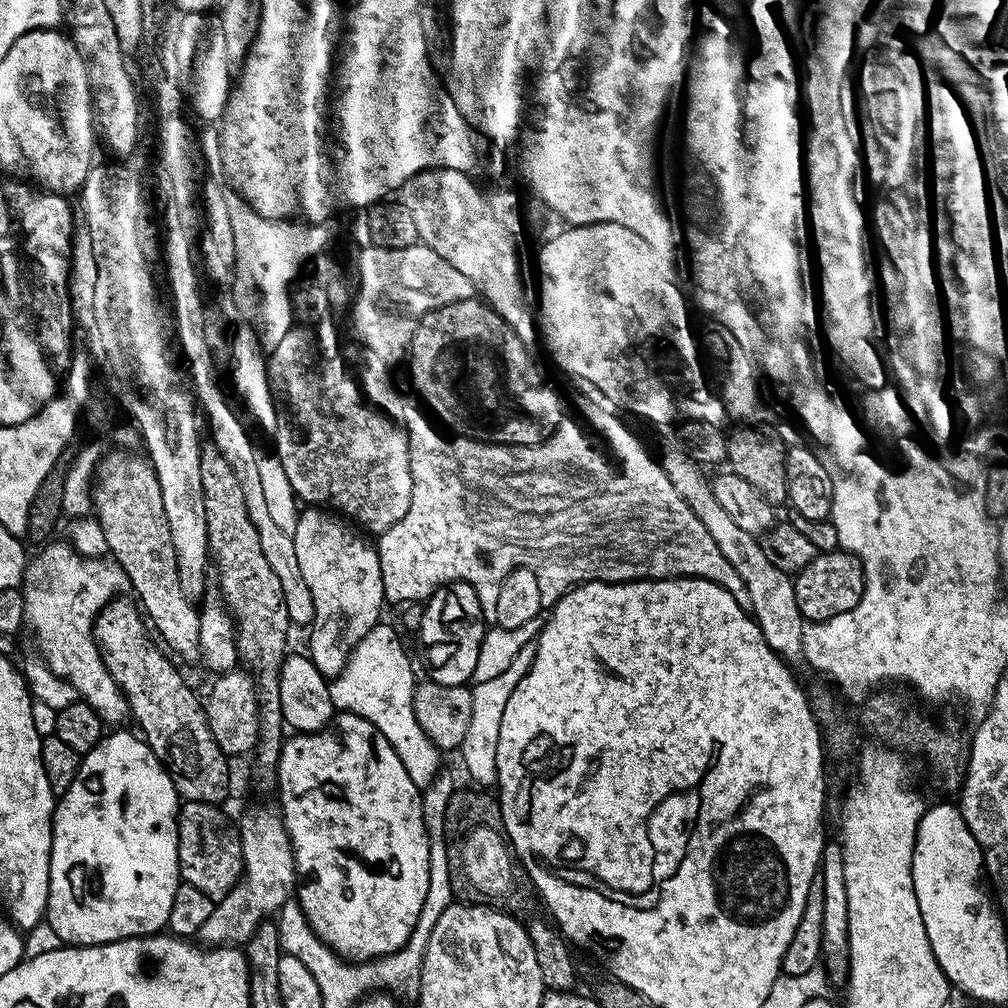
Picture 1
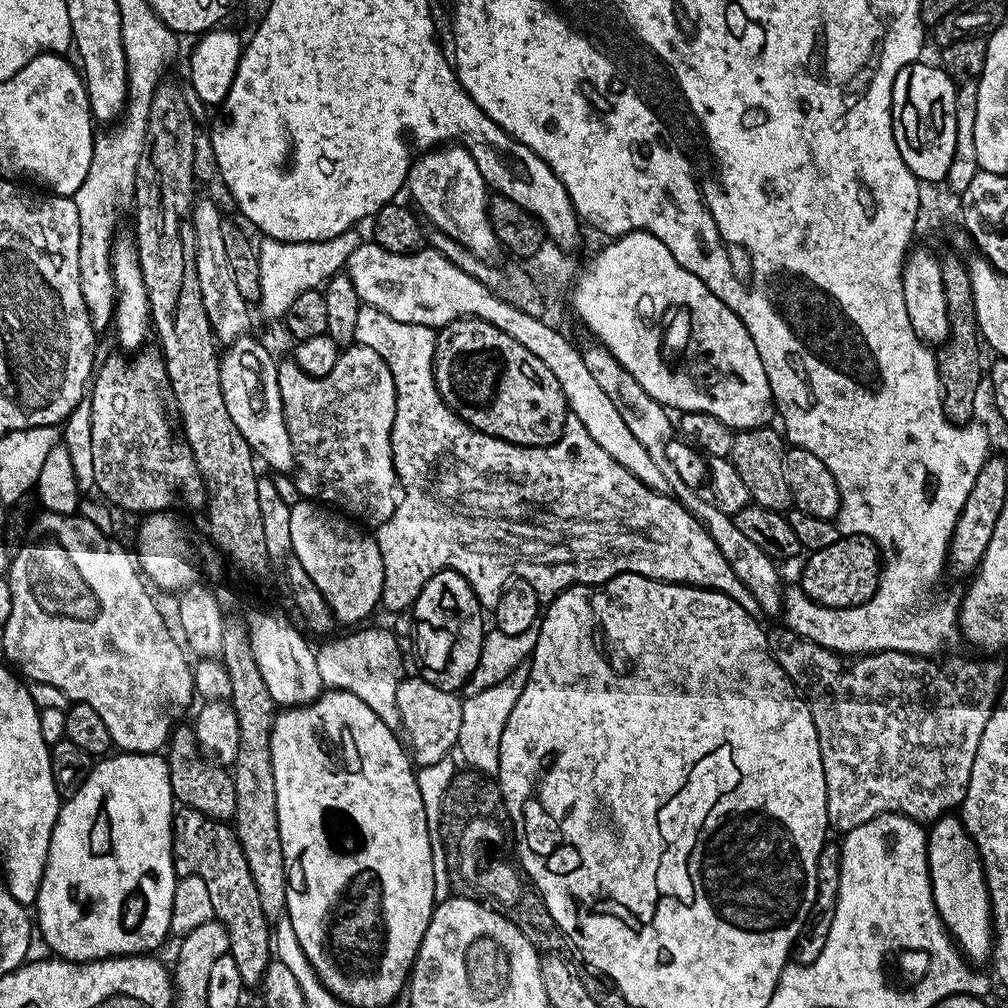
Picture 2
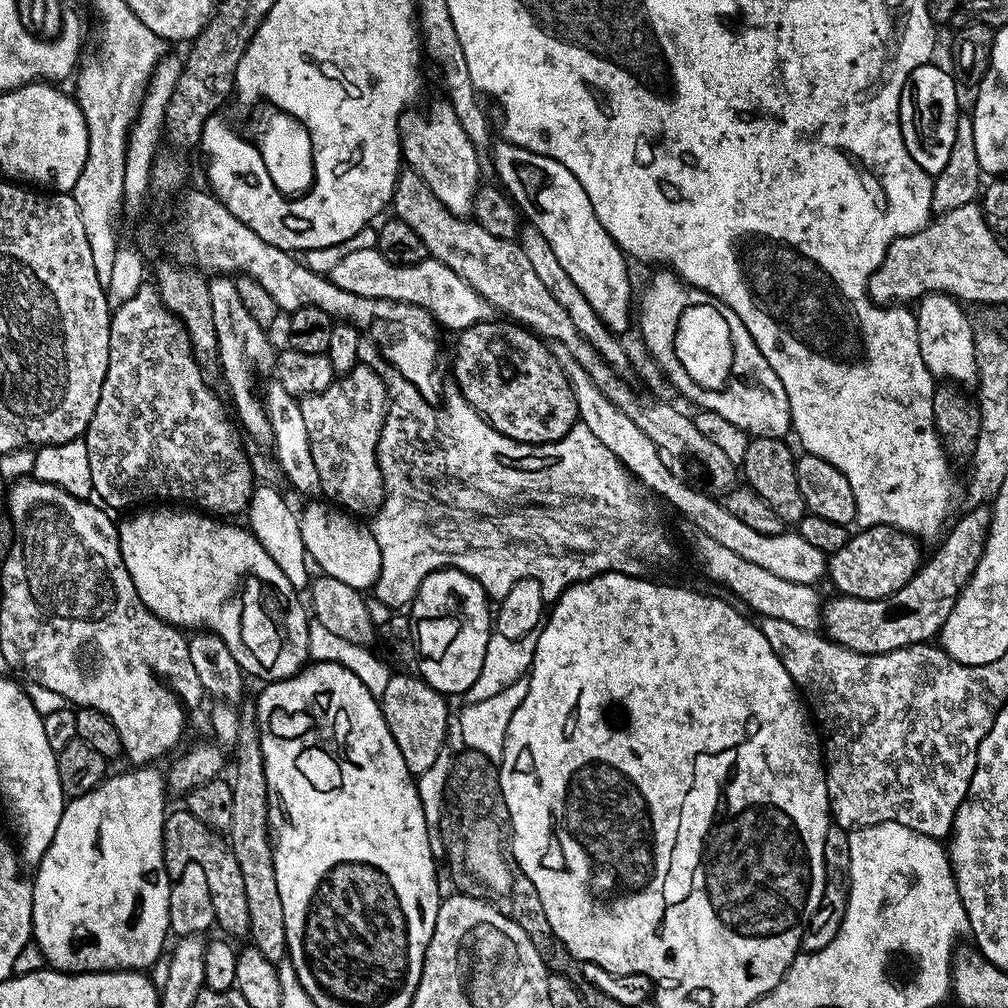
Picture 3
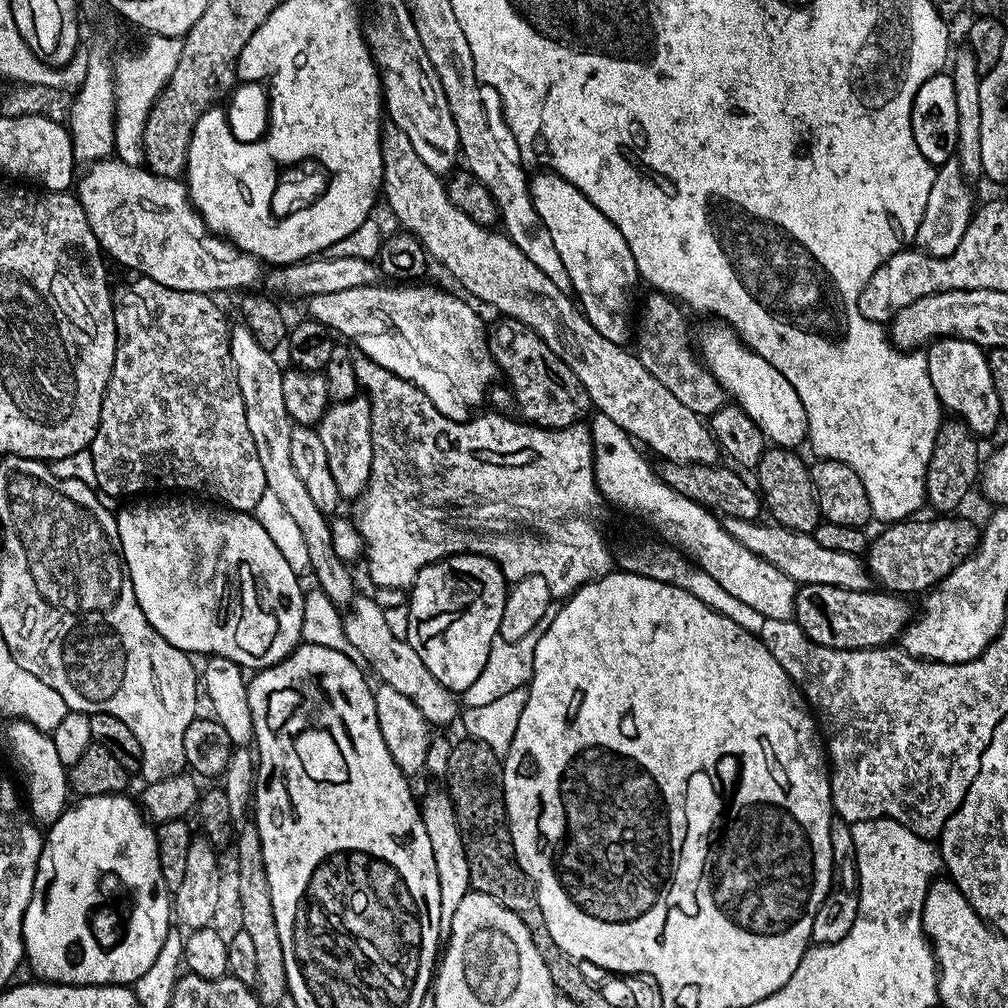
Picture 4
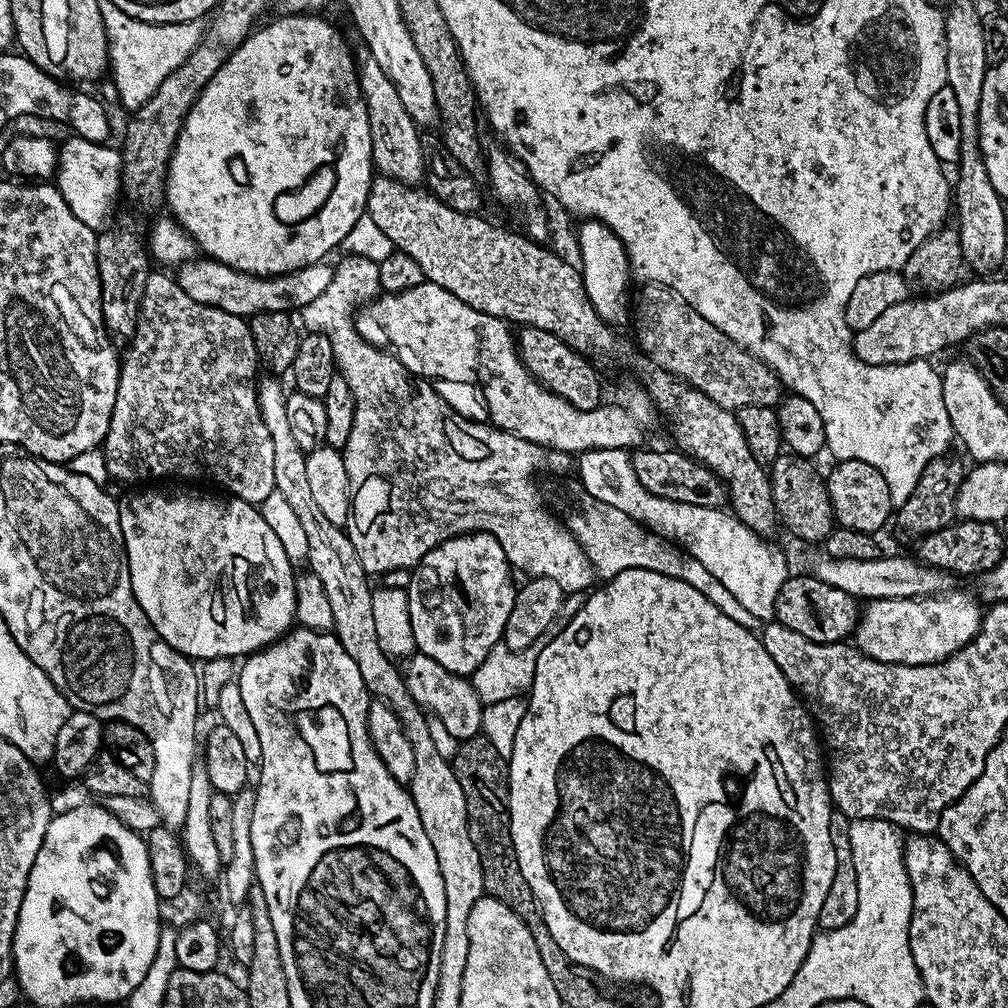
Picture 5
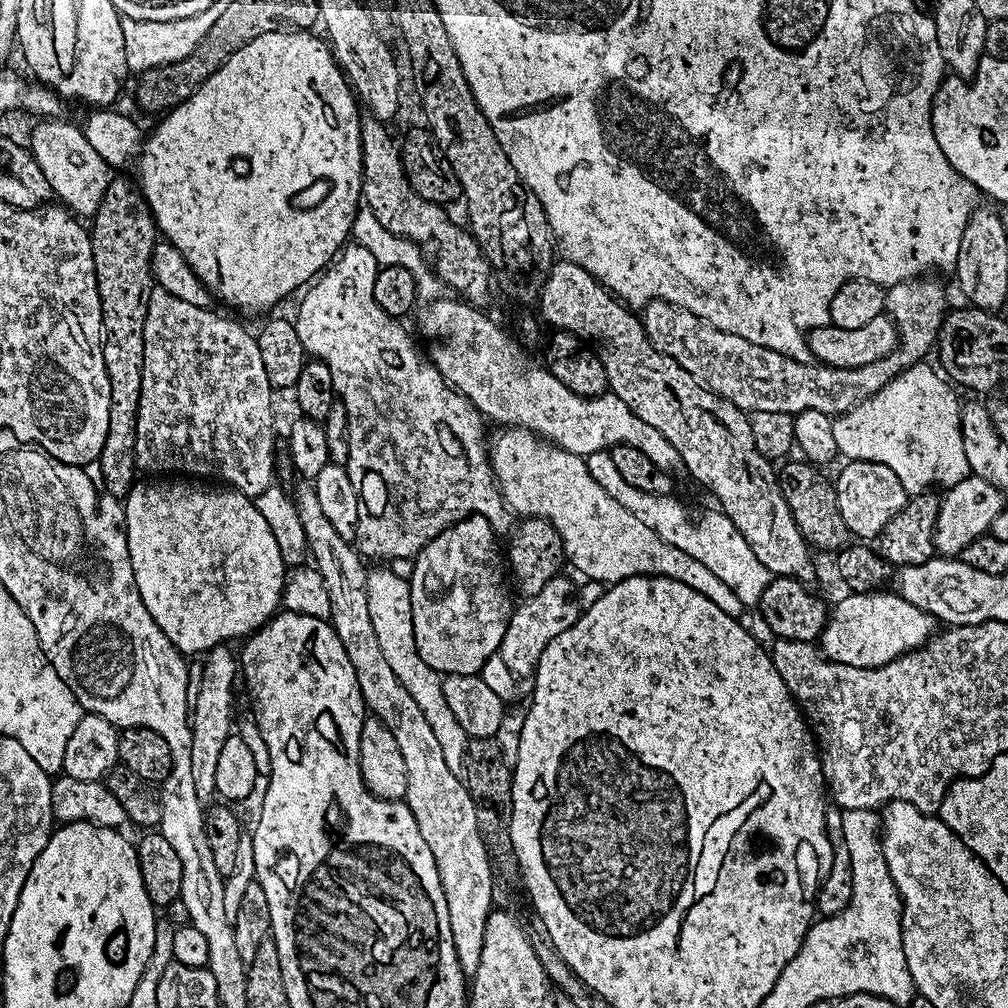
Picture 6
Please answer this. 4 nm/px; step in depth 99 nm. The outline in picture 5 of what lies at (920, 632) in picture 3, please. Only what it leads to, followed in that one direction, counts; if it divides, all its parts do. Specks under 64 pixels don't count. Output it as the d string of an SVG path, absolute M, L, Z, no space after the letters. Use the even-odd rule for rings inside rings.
M792 574L786 582L782 582L782 590L778 590L775 623L794 630L794 634L802 634L802 638L810 642L839 644L847 641L855 633L856 621L860 619L861 611L857 597L846 594L846 590L830 586L814 574Z

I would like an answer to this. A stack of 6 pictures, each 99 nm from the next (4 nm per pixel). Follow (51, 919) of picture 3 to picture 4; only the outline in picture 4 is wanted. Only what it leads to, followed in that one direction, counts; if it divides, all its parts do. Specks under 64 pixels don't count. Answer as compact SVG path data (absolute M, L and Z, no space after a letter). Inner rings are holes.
M127 795L86 796L77 799L71 806L65 807L64 813L47 829L44 836L44 849L40 852L34 890L24 915L24 955L26 962L32 967L33 973L41 981L49 984L123 984L135 985L154 958L158 958L158 950L162 950L162 942L170 930L170 921L174 909L170 903L170 890L164 885L162 870L158 866L158 846L153 825L146 819L135 799L127 800Z

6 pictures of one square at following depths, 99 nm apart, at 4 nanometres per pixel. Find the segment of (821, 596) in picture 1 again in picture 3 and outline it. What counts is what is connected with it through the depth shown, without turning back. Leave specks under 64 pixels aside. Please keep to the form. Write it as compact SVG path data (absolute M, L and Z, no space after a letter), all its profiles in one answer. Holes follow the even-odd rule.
M885 524L860 528L849 535L842 550L828 556L827 579L832 579L835 591L842 596L853 596L863 600L884 600L890 594L902 590L910 578L920 569L921 541L909 532L899 532Z

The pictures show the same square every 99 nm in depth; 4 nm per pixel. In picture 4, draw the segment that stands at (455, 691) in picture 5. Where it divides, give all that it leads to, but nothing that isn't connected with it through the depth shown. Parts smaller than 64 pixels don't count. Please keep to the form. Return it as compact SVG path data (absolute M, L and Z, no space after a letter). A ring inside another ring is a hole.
M357 595L343 613L342 623L346 638L350 638L350 646L354 646L356 656L367 665L370 672L372 667L373 674L378 678L377 681L394 686L394 690L406 694L406 698L410 698L410 702L414 702L414 706L422 710L429 725L457 723L462 712L462 704L457 693L442 686L442 682L438 682L438 678L434 678L434 674L426 670L418 650L411 648L407 639L395 636L391 632L381 605L376 605L368 596Z

